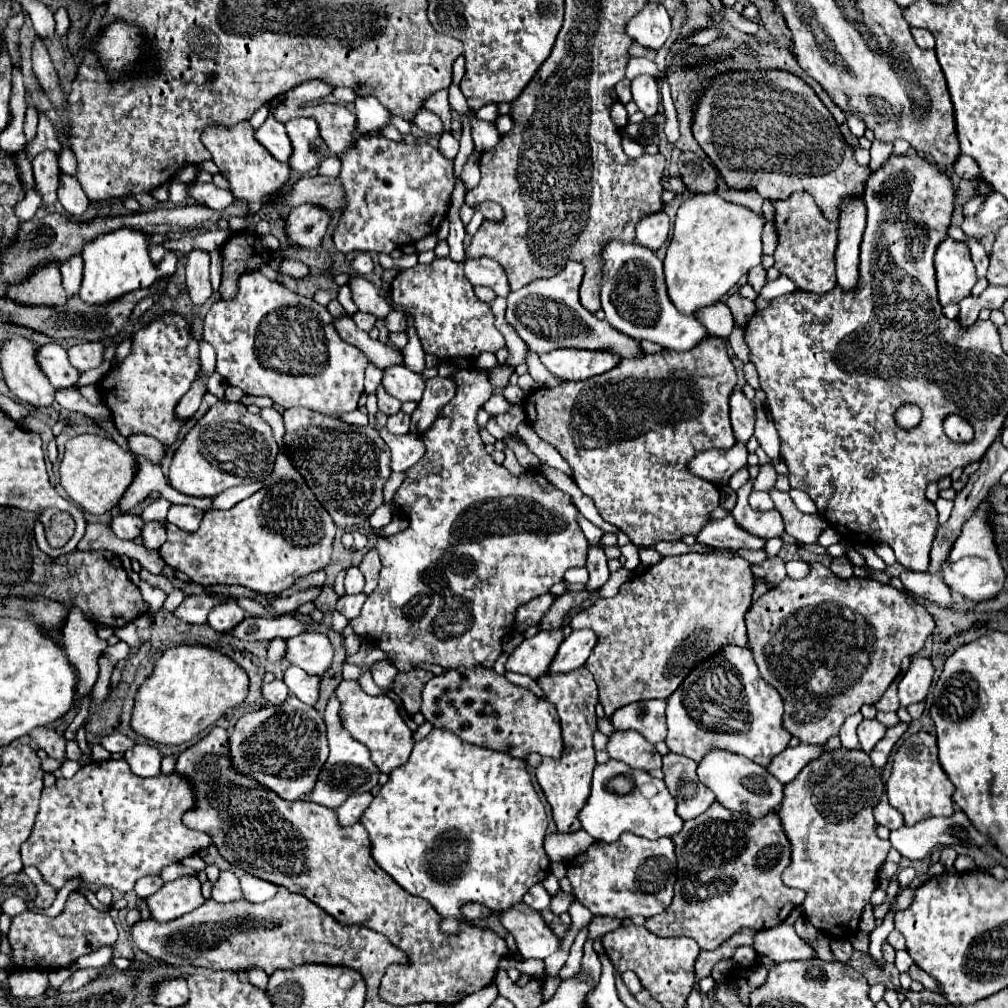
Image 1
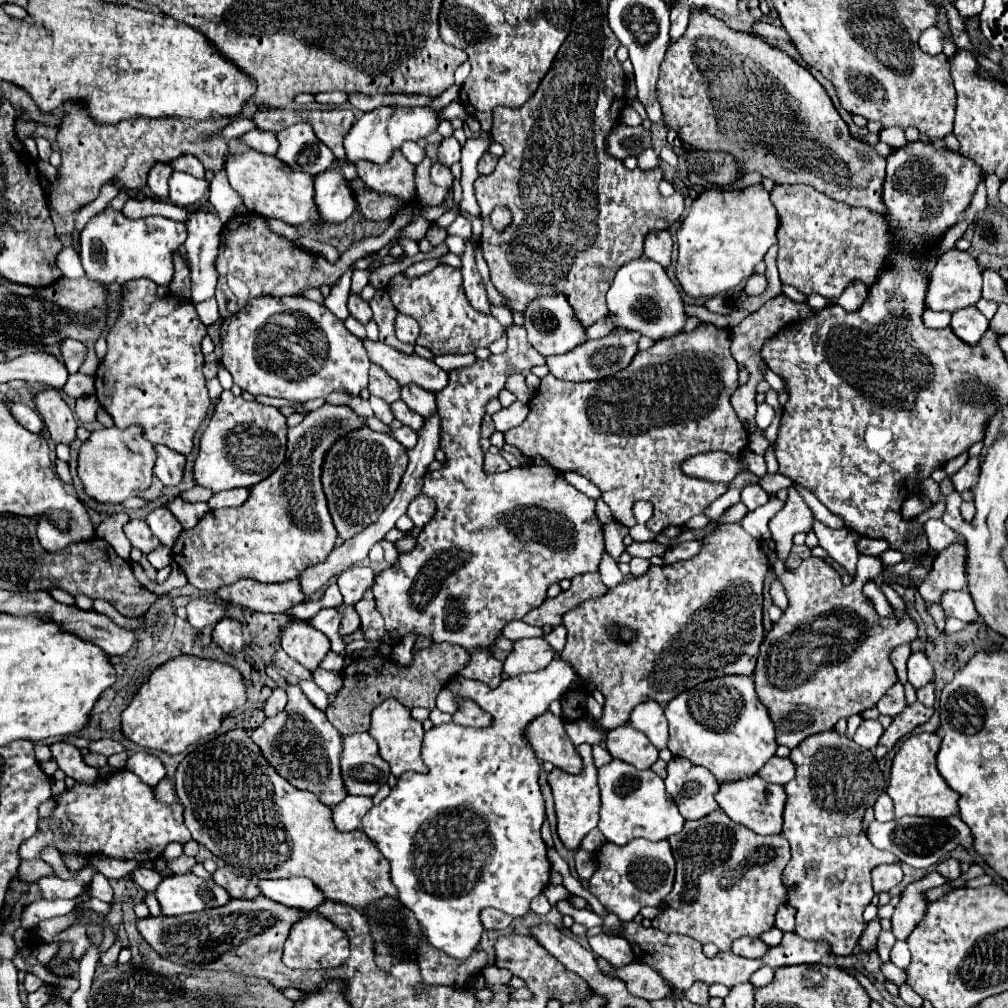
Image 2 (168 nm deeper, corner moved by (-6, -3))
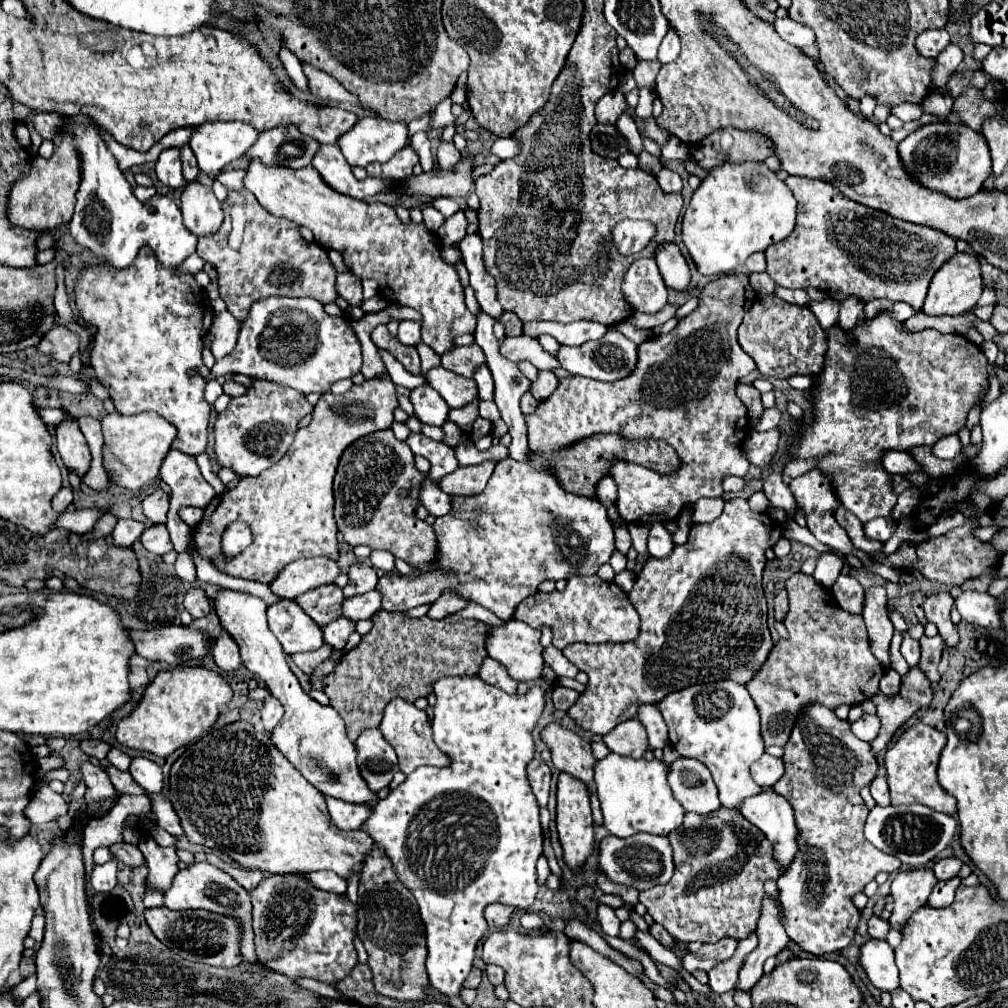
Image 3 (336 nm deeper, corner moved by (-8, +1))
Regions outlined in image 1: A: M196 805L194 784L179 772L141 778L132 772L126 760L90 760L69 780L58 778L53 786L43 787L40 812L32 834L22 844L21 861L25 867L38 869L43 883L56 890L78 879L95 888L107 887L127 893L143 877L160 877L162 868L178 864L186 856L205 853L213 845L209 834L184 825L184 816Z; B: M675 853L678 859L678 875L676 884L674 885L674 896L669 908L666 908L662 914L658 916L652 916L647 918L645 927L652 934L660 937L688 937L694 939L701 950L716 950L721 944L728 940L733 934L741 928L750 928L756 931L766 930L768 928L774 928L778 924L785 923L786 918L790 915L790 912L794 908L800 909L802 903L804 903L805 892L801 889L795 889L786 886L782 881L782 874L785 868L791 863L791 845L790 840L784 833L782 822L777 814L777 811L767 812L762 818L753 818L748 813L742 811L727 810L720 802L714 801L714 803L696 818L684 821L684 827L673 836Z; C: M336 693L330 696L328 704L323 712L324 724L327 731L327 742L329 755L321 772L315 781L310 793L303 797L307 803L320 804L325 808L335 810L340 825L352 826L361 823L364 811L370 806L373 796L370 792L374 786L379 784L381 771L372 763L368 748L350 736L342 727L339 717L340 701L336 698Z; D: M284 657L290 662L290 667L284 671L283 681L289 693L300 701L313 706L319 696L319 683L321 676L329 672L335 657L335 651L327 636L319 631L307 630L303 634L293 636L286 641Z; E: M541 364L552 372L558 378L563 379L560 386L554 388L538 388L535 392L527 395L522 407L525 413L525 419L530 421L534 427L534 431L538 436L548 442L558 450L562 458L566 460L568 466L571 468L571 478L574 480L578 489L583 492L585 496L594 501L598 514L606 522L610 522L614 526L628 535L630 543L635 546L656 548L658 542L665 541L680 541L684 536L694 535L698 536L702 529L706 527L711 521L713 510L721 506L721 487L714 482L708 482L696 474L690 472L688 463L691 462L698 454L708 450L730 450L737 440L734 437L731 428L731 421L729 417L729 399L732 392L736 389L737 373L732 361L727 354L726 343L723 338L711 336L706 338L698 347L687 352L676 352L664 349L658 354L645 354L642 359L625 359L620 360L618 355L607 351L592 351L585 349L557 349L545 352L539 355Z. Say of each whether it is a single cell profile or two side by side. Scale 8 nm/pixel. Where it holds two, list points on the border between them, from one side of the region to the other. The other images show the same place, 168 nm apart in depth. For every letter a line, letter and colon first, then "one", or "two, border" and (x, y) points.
A: one
B: one
C: two, border (369, 792), (355, 792), (351, 794), (335, 810)
D: two, border (291, 665), (296, 665), (308, 674), (320, 677)
E: two, border (620, 360), (614, 367), (598, 375), (578, 381), (563, 381)

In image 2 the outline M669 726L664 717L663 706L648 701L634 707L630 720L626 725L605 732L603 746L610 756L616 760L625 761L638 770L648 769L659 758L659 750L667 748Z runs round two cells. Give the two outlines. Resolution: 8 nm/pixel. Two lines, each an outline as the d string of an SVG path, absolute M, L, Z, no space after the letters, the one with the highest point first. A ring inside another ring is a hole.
M652 701L640 703L632 710L627 724L644 733L644 736L657 749L667 748L669 726L667 719L664 717L663 706Z
M623 725L605 732L603 746L610 756L625 761L638 770L648 769L659 758L659 749L631 725Z

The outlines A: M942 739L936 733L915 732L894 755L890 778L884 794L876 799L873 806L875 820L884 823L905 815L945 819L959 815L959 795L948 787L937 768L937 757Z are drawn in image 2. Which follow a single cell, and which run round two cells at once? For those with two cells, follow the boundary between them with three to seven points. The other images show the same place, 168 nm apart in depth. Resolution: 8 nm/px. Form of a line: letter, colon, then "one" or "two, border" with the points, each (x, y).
A: two, border (884, 792), (891, 799), (895, 817)

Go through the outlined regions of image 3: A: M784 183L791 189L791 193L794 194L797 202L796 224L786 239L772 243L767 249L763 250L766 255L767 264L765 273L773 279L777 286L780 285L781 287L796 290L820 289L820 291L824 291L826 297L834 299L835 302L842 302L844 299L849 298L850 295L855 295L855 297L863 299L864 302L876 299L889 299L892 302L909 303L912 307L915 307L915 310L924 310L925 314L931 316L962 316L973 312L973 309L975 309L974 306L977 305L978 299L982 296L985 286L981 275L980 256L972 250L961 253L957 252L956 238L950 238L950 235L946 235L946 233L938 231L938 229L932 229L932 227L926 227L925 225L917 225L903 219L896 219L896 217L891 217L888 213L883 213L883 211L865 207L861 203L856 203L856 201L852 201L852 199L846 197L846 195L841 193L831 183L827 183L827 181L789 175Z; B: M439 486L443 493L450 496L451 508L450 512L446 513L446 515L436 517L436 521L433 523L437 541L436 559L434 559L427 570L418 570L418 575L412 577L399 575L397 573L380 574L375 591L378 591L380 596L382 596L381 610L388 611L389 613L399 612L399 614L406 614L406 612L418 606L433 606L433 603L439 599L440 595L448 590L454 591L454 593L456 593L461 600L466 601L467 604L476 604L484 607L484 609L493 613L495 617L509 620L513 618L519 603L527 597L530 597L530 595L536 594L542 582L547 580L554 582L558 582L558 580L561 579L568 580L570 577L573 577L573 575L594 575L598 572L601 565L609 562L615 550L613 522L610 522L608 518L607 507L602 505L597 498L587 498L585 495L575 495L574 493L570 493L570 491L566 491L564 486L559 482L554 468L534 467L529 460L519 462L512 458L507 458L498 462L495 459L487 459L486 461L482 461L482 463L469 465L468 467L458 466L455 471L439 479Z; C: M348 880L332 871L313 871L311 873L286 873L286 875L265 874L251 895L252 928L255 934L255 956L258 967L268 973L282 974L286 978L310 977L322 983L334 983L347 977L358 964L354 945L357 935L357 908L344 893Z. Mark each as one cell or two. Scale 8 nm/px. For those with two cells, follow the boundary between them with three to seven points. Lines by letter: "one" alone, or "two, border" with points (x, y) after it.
A: two, border (956, 253), (952, 254), (933, 273), (920, 307), (921, 309)
B: two, border (499, 462), (480, 492), (470, 495), (453, 494), (450, 496)
C: two, border (303, 874), (303, 877), (319, 890), (343, 894)

